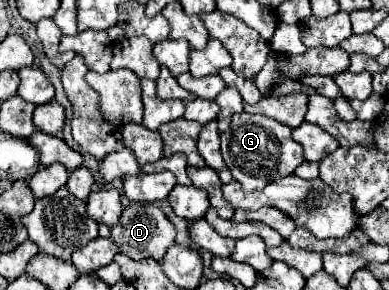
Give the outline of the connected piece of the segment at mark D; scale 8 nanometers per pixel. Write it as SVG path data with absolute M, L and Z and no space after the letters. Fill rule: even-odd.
M135 202L123 210L121 220L119 220L119 224L115 224L111 228L109 238L117 244L119 252L129 256L131 260L143 260L143 258L161 260L165 256L167 248L175 242L175 228L157 206L147 204L147 202Z

